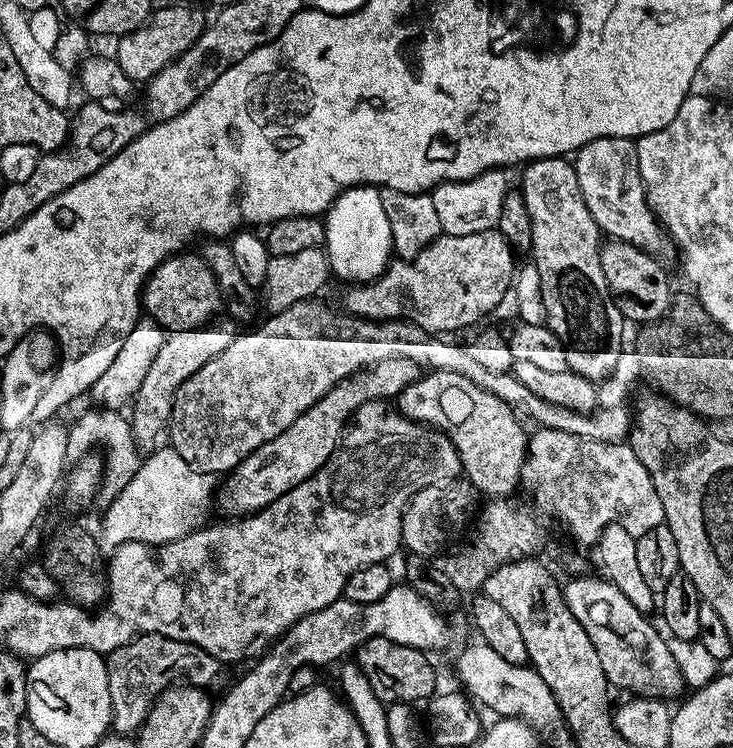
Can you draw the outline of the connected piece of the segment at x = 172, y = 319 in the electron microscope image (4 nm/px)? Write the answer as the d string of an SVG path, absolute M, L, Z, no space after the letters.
M187 252L169 256L148 275L148 281L144 284L143 311L169 333L205 327L217 319L216 311L220 312L222 308L219 284L210 266L203 255L196 253L195 256Z

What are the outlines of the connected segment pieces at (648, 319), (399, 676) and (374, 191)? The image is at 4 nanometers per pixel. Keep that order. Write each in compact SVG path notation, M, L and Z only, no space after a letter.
M609 239L600 245L602 274L606 274L608 288L616 301L618 310L625 321L636 323L636 326L653 324L668 313L668 307L674 299L672 284L668 281L668 272L659 264L657 257L644 252L638 246L628 244L625 240Z
M375 636L361 644L354 653L354 663L366 674L370 690L386 706L394 704L415 705L415 700L427 701L437 691L436 672L428 661L427 651L411 648L390 638Z
M379 187L347 188L333 202L323 221L324 248L328 255L331 275L336 280L348 280L344 282L349 285L366 284L370 280L377 280L388 269L394 253L390 218L386 218L386 210L382 210Z

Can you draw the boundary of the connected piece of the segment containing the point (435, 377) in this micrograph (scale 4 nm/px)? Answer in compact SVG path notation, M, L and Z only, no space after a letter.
M432 370L402 389L398 395L398 402L400 415L408 420L417 420L419 424L429 425L452 439L460 455L463 475L475 486L477 493L484 495L485 492L485 497L488 498L508 498L513 495L511 492L516 487L521 487L524 460L528 457L529 433L524 432L523 426L520 425L521 417L510 405L502 402L502 398L496 398L494 394L482 390L482 386L470 382L470 378L462 374Z

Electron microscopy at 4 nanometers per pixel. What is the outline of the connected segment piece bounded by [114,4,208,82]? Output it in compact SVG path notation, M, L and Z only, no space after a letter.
M182 4L157 7L147 23L141 25L138 30L127 32L115 41L114 59L132 81L150 81L154 78L154 74L170 66L170 62L177 60L186 50L190 50L190 46L198 42L207 24L207 17L204 18L203 12L198 8Z

